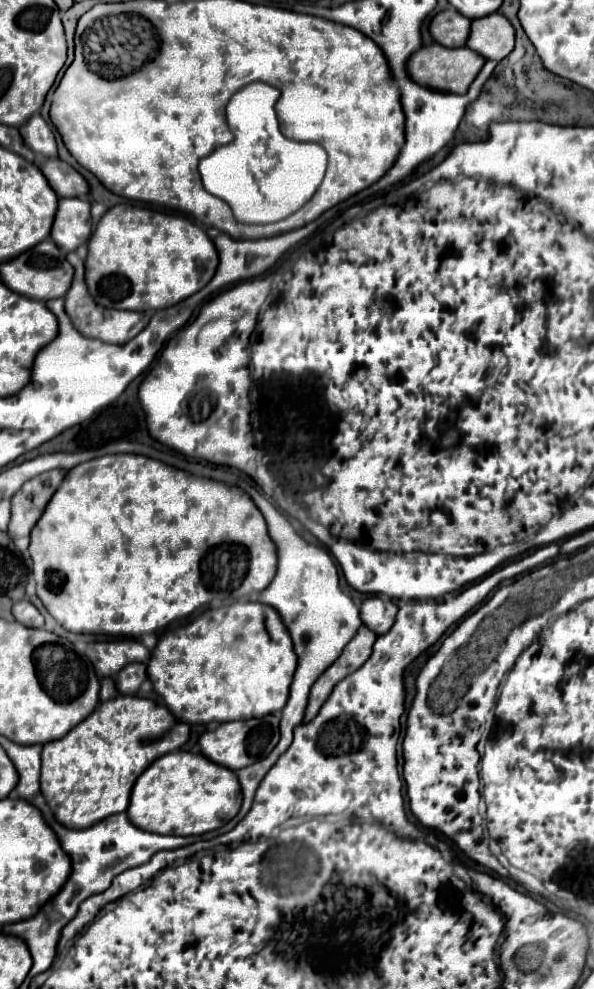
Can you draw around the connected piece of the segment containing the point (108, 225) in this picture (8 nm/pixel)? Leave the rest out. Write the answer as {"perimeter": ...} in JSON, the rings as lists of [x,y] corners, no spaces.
{"perimeter":[[[143,206],[109,208],[89,236],[85,284],[93,300],[115,310],[161,310],[201,290],[215,274],[219,258],[203,228],[185,216]]]}

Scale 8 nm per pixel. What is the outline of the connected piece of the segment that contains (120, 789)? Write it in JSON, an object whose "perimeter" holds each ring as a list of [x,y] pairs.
{"perimeter":[[[115,696],[113,700],[101,702],[95,712],[85,718],[79,726],[75,726],[61,740],[49,742],[43,746],[41,754],[41,794],[53,810],[57,822],[65,824],[65,828],[89,828],[89,824],[97,824],[97,820],[105,820],[105,816],[113,816],[117,812],[125,812],[129,806],[129,794],[139,778],[139,774],[157,758],[169,754],[171,750],[181,748],[189,738],[189,726],[177,722],[173,714],[153,702],[139,696]]]}

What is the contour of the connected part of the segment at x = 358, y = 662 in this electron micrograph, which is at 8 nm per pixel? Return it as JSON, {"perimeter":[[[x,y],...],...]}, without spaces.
{"perimeter":[[[361,626],[359,628],[357,636],[345,646],[345,652],[313,684],[311,698],[309,698],[309,704],[307,704],[307,710],[305,710],[303,724],[311,722],[317,716],[319,708],[323,706],[323,702],[327,700],[327,696],[331,694],[331,690],[335,688],[335,684],[339,680],[343,680],[345,676],[349,676],[351,672],[355,672],[357,668],[361,668],[367,662],[367,658],[371,656],[371,648],[375,644],[375,638],[377,636],[367,626]]]}

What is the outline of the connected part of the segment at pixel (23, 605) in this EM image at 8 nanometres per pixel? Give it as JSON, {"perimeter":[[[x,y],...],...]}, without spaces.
{"perimeter":[[[21,600],[13,606],[13,616],[19,624],[25,624],[27,628],[43,628],[43,616],[39,614],[39,610],[27,602],[27,600]]]}

